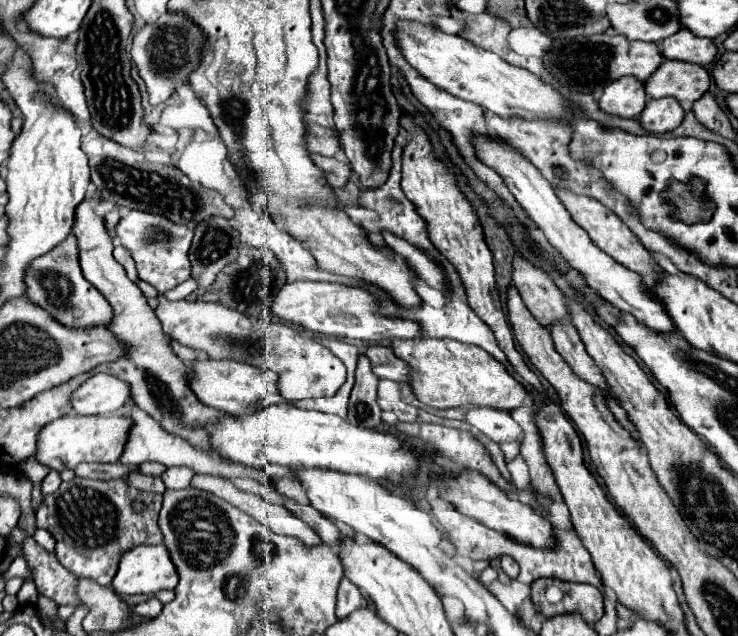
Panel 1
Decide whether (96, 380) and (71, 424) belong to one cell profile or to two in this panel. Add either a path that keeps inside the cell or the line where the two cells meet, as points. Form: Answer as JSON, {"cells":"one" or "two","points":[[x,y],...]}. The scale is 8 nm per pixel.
{"cells":"two","points":[[72,408],[75,414],[81,414],[81,416],[109,416],[109,414],[117,412],[131,398]]}

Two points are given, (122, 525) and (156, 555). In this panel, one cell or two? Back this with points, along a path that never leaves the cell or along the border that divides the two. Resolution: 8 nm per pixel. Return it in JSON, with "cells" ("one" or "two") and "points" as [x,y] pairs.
{"cells":"two","points":[[110,587],[117,573],[121,556],[125,552],[141,544],[157,545],[164,543]]}

